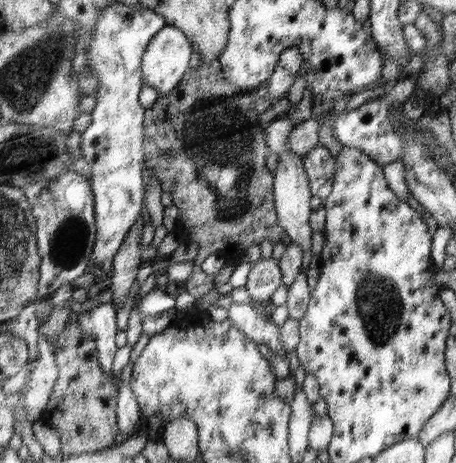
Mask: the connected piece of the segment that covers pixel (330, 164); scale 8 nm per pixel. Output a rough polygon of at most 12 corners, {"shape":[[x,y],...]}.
{"shape":[[320,144],[303,156],[310,192],[324,203],[336,158]]}

